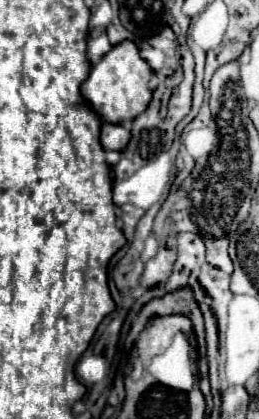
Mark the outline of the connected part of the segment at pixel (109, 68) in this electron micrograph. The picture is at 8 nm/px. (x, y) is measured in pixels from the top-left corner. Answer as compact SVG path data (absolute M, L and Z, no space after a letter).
M123 41L115 45L89 73L87 81L81 87L81 95L89 101L95 115L101 117L105 123L121 125L133 121L139 113L145 111L147 103L151 101L151 91L147 87L153 71L141 59L139 49L131 41Z

